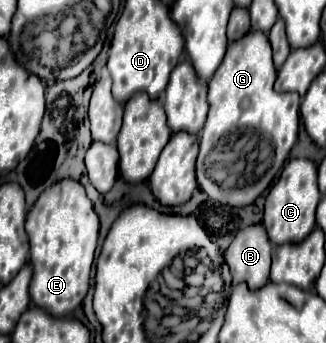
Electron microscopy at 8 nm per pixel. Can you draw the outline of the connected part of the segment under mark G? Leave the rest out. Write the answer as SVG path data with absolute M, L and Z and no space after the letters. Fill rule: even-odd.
M249 32L237 42L231 42L227 54L209 80L209 116L199 134L201 150L199 150L199 176L197 182L201 190L205 190L213 200L229 206L249 206L253 204L279 176L285 160L293 144L297 142L299 132L299 106L301 98L295 92L275 92L273 84L277 78L277 70L271 60L271 44L263 32Z

